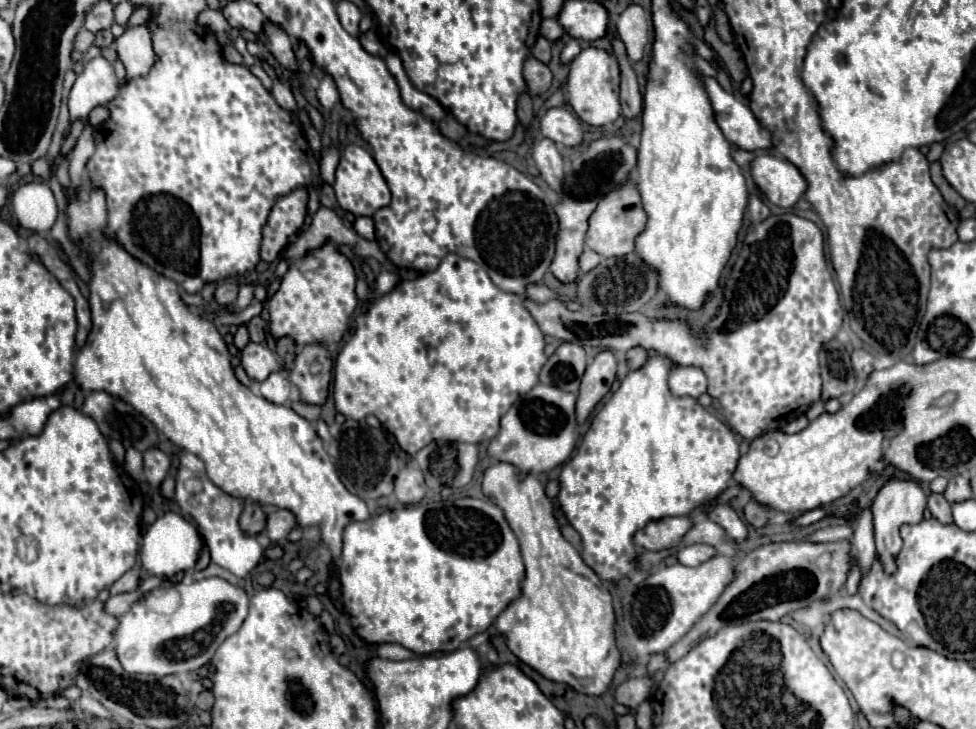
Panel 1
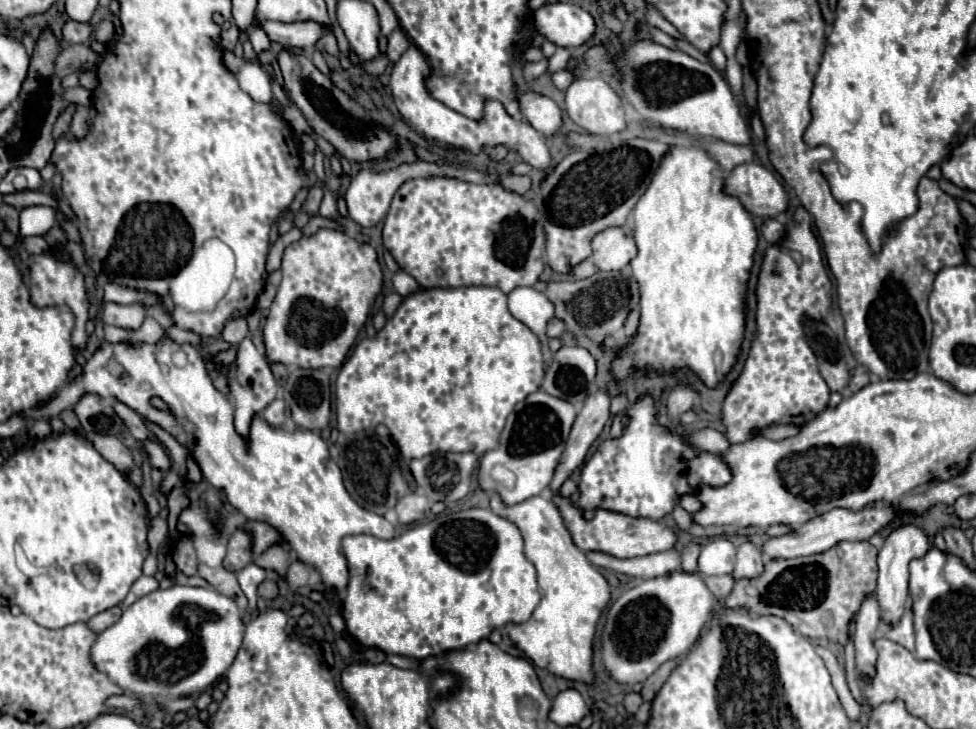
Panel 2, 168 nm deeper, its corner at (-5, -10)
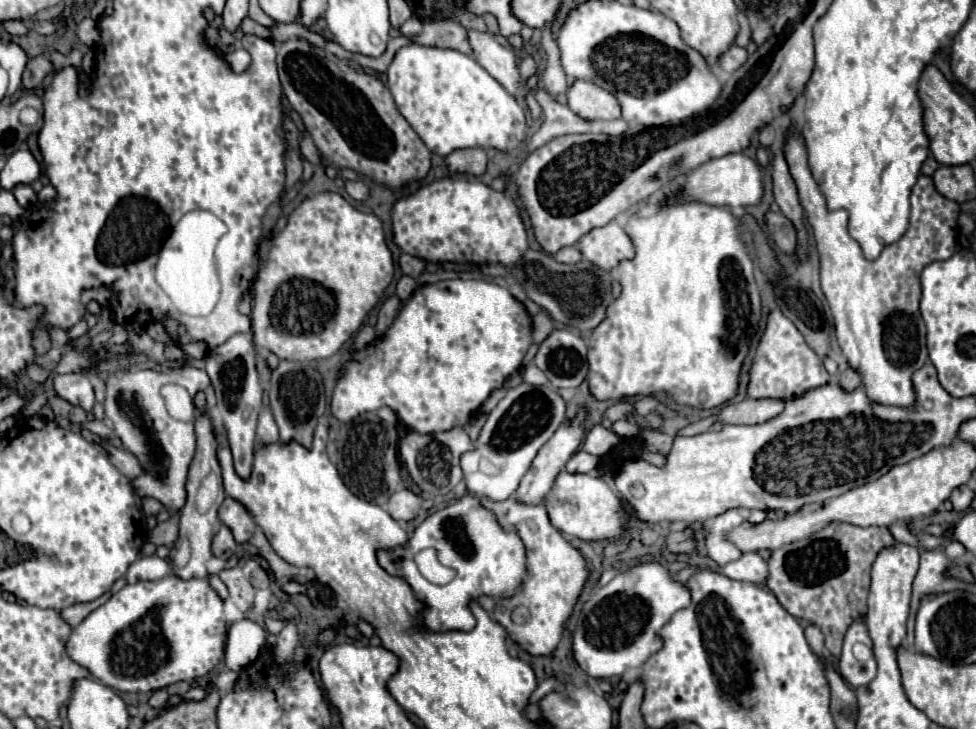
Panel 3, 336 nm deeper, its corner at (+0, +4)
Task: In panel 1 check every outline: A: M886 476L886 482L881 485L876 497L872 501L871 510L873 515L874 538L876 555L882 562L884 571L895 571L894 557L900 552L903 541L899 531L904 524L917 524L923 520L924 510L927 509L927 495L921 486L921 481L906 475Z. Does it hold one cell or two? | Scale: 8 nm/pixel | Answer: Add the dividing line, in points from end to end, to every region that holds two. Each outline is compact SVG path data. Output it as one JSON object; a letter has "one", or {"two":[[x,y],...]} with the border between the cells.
{"A":"one"}

